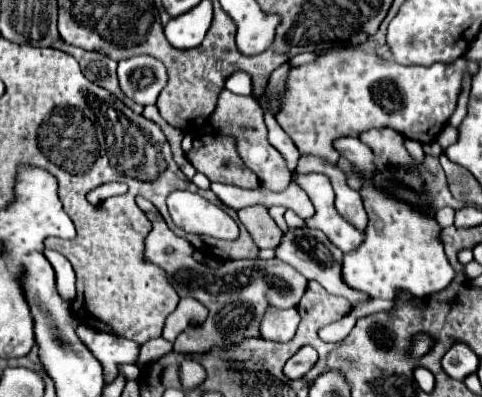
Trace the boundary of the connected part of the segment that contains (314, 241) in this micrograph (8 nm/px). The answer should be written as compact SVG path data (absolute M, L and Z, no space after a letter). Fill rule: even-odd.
M310 227L288 229L284 233L280 245L276 247L276 257L294 265L308 281L318 281L326 291L346 297L350 303L358 303L362 299L368 299L368 295L362 295L358 291L350 291L350 287L346 287L346 283L342 283L342 275L340 275L342 251L338 247L334 247L334 243L330 243L330 239L318 229L310 229Z

